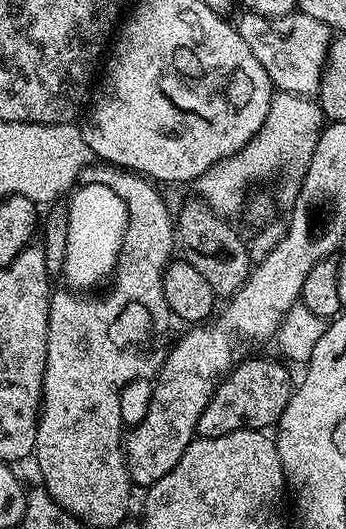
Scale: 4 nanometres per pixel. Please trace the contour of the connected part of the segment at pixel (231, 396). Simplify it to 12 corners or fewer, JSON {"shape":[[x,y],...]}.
{"shape":[[243,360],[214,388],[198,437],[269,430],[295,380]]}

